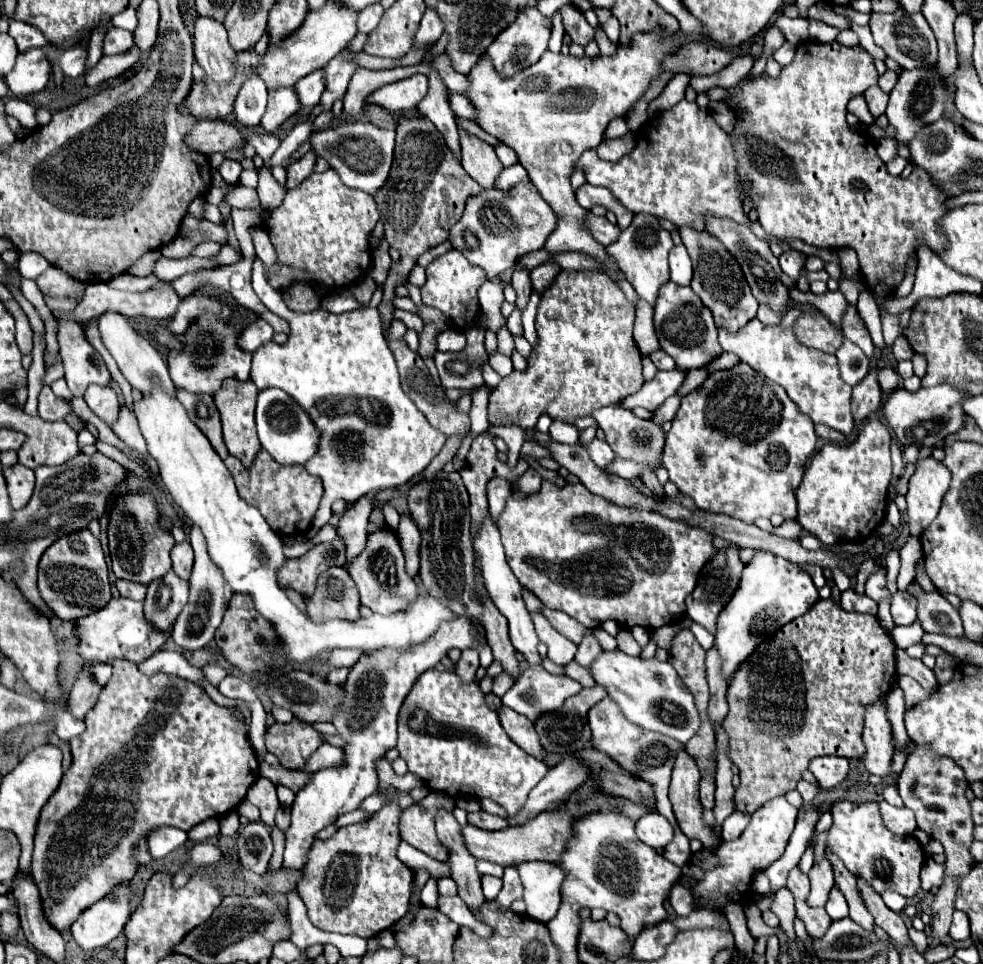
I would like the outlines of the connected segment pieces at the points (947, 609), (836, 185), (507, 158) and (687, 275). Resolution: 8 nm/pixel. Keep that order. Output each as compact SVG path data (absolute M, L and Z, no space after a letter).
M910 584L908 590L920 598L918 620L922 622L922 628L926 632L938 632L938 634L946 634L954 638L962 636L960 614L940 592L926 594L918 584Z
M808 40L796 48L792 64L784 66L778 78L770 78L768 74L756 78L748 76L738 86L726 88L724 102L736 118L734 130L728 136L738 162L736 176L740 182L740 194L752 202L766 234L786 242L802 240L816 248L838 250L850 246L858 254L860 272L870 290L878 296L890 296L902 282L906 260L920 240L932 250L946 248L946 238L938 232L936 220L944 216L944 200L948 196L942 190L932 188L930 178L922 168L914 168L906 180L890 176L876 154L876 146L848 126L848 100L874 84L874 76L878 78L878 72L872 64L872 56L864 48Z
M500 144L494 147L494 149L504 167L511 166L518 162L517 154L512 148L504 144Z
M684 244L670 250L670 280L680 286L688 286L692 280L692 260Z

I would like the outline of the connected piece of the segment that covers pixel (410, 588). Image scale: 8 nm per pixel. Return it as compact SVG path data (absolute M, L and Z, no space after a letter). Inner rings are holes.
M390 530L370 534L364 552L352 558L346 570L360 590L360 602L368 606L372 612L378 612L378 614L398 612L398 608L402 608L406 600L414 600L414 596L418 594L414 580L404 570L404 556L402 556L398 538Z

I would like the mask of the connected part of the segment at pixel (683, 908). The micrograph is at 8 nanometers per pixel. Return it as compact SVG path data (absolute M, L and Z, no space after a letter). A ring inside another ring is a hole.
M676 884L672 888L672 894L670 894L670 904L676 910L676 914L680 914L680 916L690 914L692 912L692 908L690 908L690 890L684 888L682 884Z

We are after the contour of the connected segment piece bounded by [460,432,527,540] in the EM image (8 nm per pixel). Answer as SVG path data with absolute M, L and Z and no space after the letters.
M488 432L478 434L472 440L470 452L466 456L466 466L460 470L460 476L466 484L466 490L470 494L470 514L472 514L472 540L478 534L480 524L488 516L488 498L486 498L486 484L494 476L504 476L510 482L514 482L520 474L527 470L527 461L520 458L516 468L510 470L506 464L498 462L496 458L496 446L494 436Z

